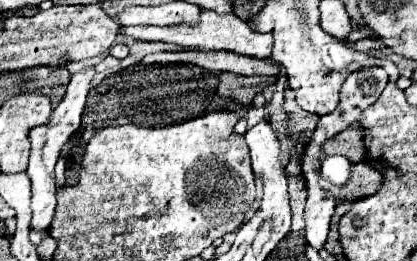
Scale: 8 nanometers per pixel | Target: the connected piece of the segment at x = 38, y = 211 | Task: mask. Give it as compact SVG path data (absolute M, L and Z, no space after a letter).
M87 68L87 70L81 70L81 72L73 74L71 76L71 82L67 86L67 92L65 92L65 96L61 100L61 104L51 114L49 124L37 126L35 130L29 132L31 158L29 158L27 174L29 174L31 182L33 182L31 229L47 230L49 224L51 224L51 220L53 220L53 212L55 212L55 174L53 174L53 170L55 170L55 164L57 164L57 158L59 158L59 152L61 152L63 144L75 134L75 130L81 124L81 114L83 114L83 108L85 108L85 100L87 100L87 94L89 94L89 82L91 82L93 74L95 74L93 68Z

